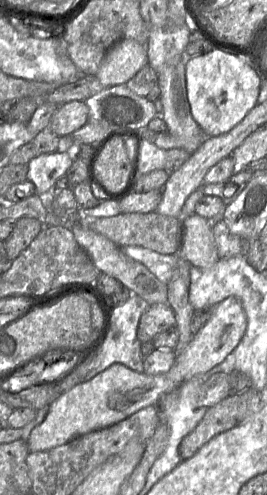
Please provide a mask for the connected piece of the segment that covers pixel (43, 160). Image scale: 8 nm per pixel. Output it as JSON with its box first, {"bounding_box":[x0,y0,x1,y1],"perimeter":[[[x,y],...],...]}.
{"bounding_box":[27,150,74,195],"perimeter":[[[58,150],[53,153],[40,154],[29,161],[27,180],[36,188],[36,195],[42,195],[54,189],[55,183],[66,176],[74,161],[71,150]]]}

